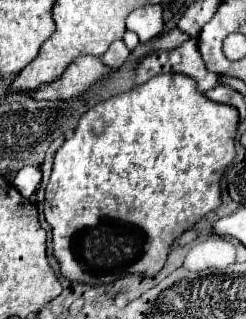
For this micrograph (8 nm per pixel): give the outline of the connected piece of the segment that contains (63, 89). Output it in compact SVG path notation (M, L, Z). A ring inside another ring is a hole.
M84 55L78 57L78 61L74 61L58 81L48 83L42 89L34 91L32 97L36 101L58 101L58 99L68 101L72 97L80 97L80 93L84 93L96 81L102 81L104 75L108 75L110 71L112 69L104 65L100 59Z

